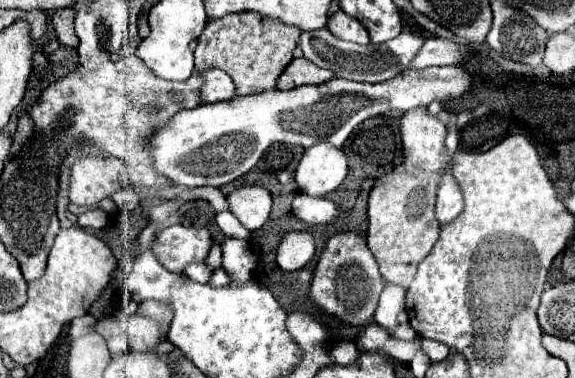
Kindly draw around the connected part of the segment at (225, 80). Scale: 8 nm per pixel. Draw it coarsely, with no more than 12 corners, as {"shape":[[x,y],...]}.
{"shape":[[223,70],[201,74],[203,102],[233,100],[235,82]]}

